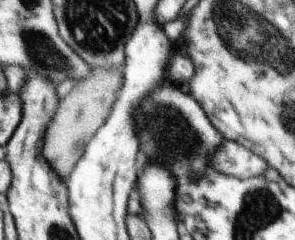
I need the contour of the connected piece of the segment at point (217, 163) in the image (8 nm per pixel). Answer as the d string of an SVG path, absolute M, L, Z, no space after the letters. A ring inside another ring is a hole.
M227 140L213 155L211 165L214 170L241 180L263 176L270 166L264 156Z

